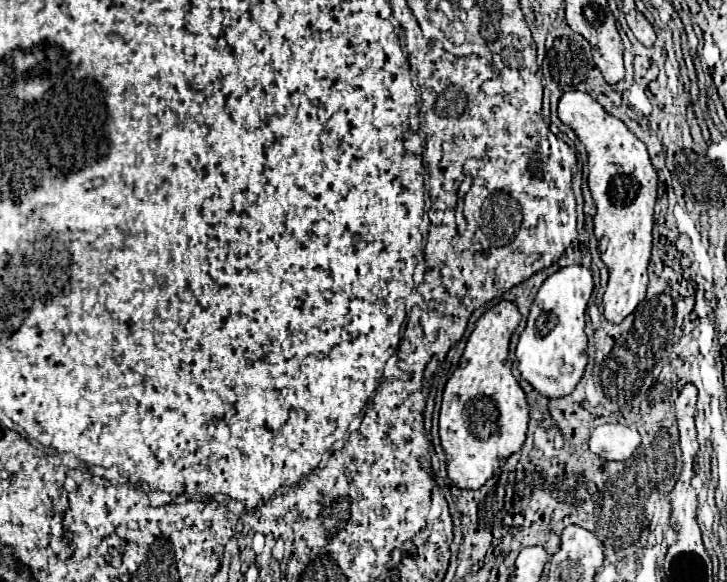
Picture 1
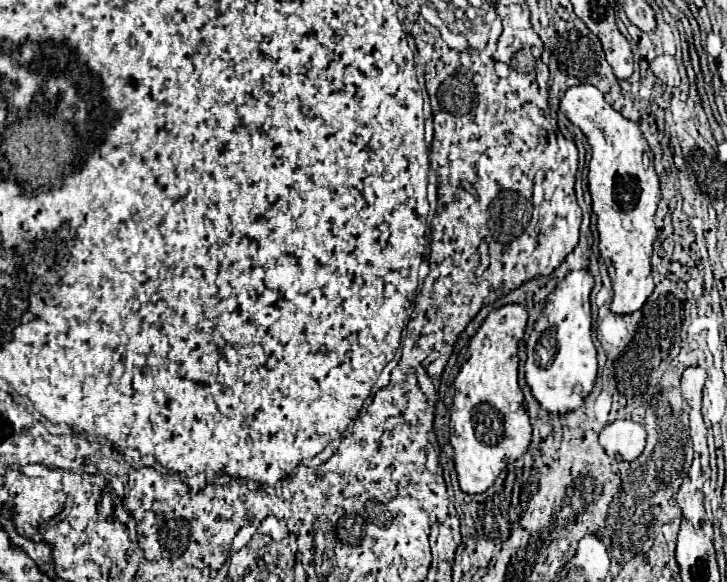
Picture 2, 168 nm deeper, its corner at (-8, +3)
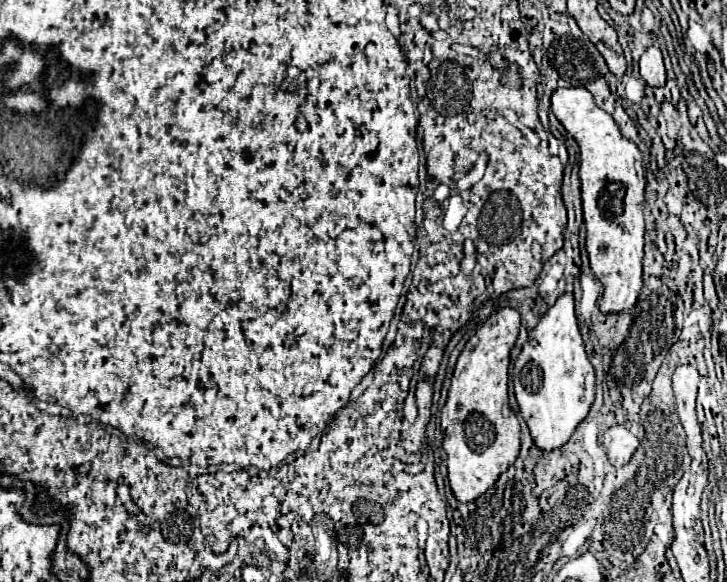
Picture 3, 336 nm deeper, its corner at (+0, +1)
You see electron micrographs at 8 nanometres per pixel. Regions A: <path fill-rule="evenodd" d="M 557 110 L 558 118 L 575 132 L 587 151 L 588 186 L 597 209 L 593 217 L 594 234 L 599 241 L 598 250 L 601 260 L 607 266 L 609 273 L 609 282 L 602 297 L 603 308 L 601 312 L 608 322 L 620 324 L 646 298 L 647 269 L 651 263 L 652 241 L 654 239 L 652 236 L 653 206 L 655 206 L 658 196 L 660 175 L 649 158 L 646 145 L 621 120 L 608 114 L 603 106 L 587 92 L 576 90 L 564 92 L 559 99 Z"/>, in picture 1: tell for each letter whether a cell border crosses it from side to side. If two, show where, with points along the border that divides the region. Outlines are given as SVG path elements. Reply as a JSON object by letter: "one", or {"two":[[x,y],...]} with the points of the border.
{"A":"one"}

